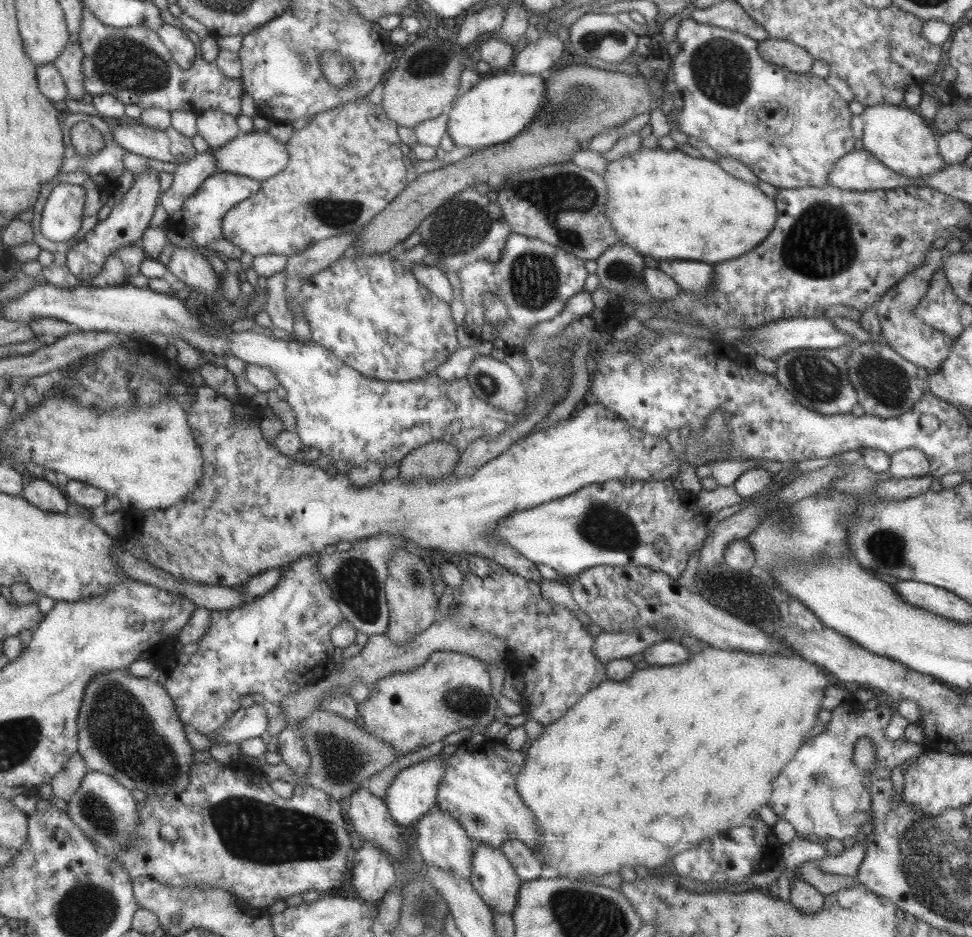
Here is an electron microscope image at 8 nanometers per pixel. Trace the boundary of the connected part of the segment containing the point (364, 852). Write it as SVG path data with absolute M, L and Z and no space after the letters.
M365 841L356 859L352 884L363 902L379 904L381 898L397 886L393 858Z

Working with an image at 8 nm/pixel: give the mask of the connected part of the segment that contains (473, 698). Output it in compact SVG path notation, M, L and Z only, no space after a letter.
M454 651L433 652L422 666L382 677L371 687L371 695L358 705L360 723L368 733L392 745L400 755L442 742L448 735L464 729L486 728L498 714L497 697L491 689L491 674L487 664L469 654Z

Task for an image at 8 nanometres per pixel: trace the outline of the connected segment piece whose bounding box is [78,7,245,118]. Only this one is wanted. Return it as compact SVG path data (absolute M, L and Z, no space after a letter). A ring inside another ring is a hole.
M83 8L82 27L78 32L82 47L85 89L90 95L111 94L125 105L134 103L145 108L157 106L164 110L201 111L216 109L241 115L240 101L245 94L241 78L228 78L215 62L206 62L201 54L192 66L183 69L158 34L144 24L136 27L113 28L100 22L90 9Z

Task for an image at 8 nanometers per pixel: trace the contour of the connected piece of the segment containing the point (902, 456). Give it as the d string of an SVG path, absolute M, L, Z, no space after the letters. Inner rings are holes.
M918 448L898 450L890 455L891 463L888 469L894 478L921 477L929 474L928 457Z

